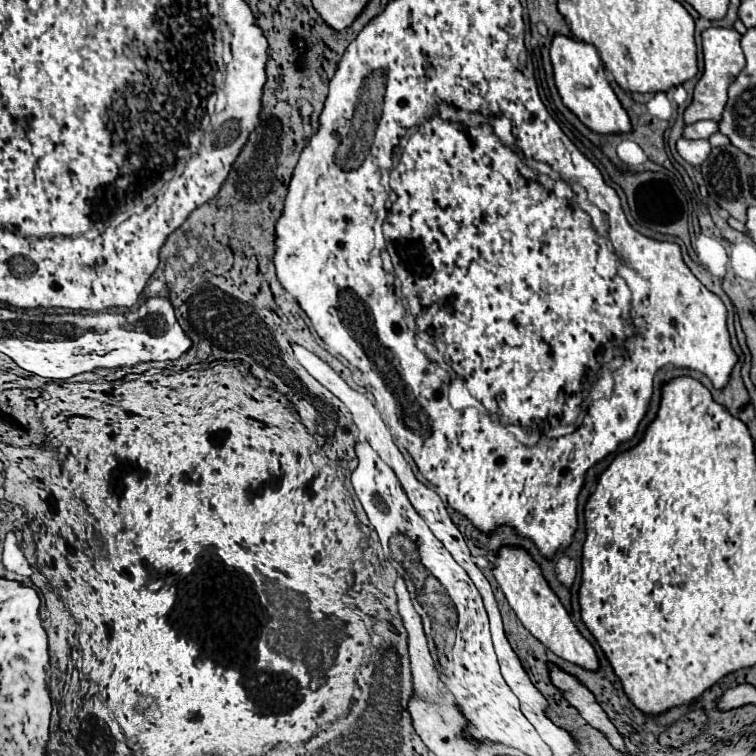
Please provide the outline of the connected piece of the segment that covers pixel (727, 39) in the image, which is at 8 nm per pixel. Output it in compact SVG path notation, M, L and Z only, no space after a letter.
M711 27L711 29L703 31L701 39L703 39L705 71L703 71L703 77L695 85L693 103L685 111L685 125L691 125L691 123L703 121L703 119L721 121L723 109L725 109L725 103L727 103L727 89L737 79L737 75L743 71L743 67L745 67L745 57L743 57L741 45L739 45L741 35L735 29Z

